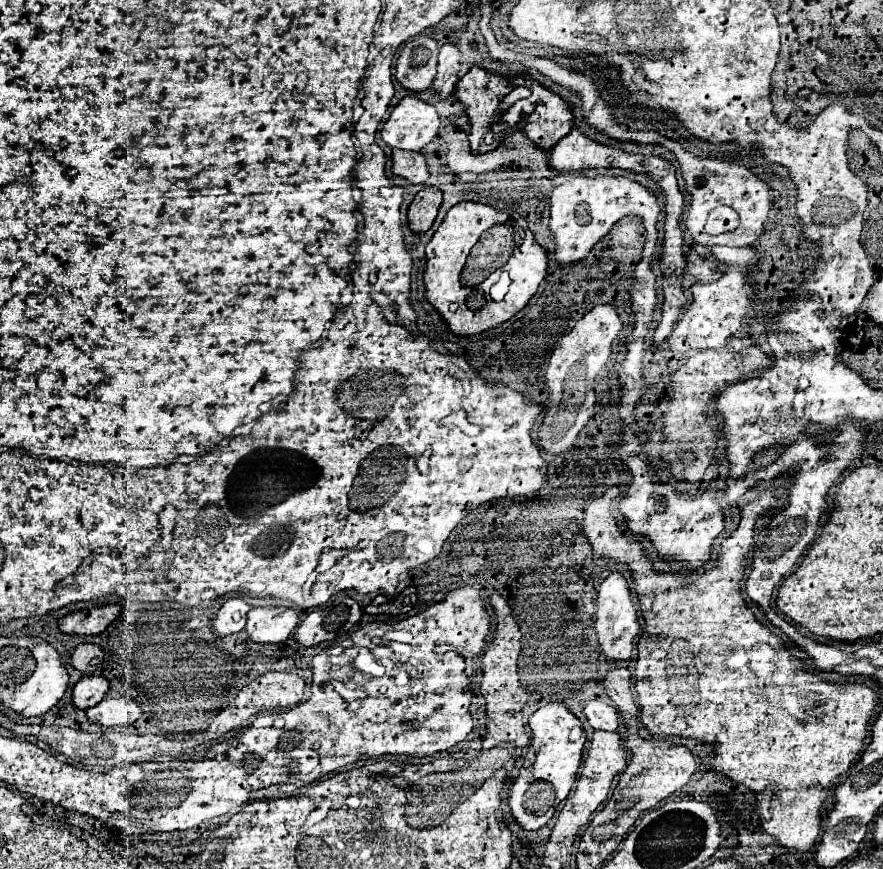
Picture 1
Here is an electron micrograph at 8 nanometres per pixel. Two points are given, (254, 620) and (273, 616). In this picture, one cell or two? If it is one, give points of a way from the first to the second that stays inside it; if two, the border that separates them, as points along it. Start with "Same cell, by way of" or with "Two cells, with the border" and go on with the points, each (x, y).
Same cell, by way of (264, 616)

